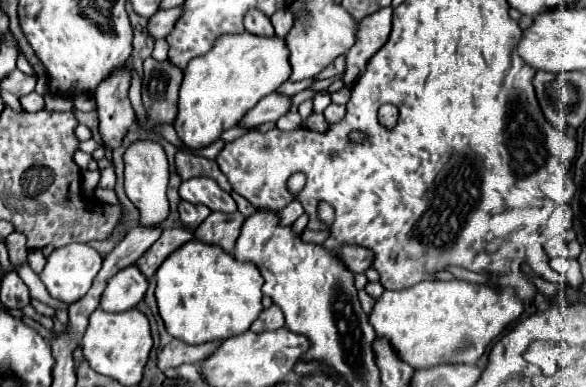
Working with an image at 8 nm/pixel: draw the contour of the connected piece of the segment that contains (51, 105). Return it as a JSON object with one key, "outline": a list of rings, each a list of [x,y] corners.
{"outline":[[[51,93],[45,95],[45,111],[71,111],[71,109],[73,109],[73,99],[55,97]]]}

